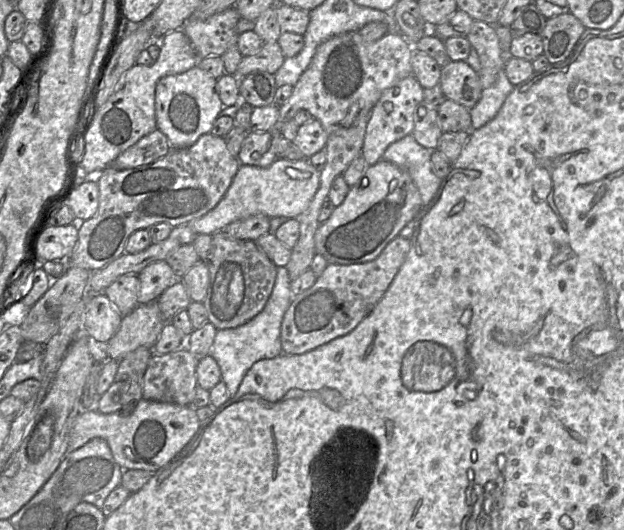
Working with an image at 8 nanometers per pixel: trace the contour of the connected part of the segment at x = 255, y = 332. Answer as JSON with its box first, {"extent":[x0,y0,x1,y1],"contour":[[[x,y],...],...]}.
{"extent":[209,267,291,399],"contour":[[[277,267],[274,287],[263,310],[243,325],[217,330],[209,355],[220,368],[221,381],[227,387],[228,399],[236,394],[243,377],[255,362],[281,355],[281,324],[290,304],[291,280],[288,271],[285,267]]]}

